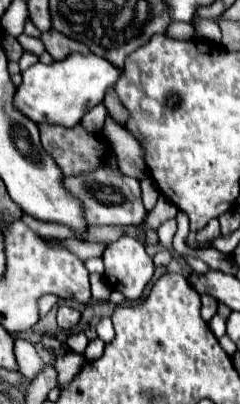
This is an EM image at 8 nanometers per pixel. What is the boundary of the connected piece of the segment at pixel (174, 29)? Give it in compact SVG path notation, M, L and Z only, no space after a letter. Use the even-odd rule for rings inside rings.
M171 23L165 35L169 35L171 39L193 39L195 31L191 23Z

